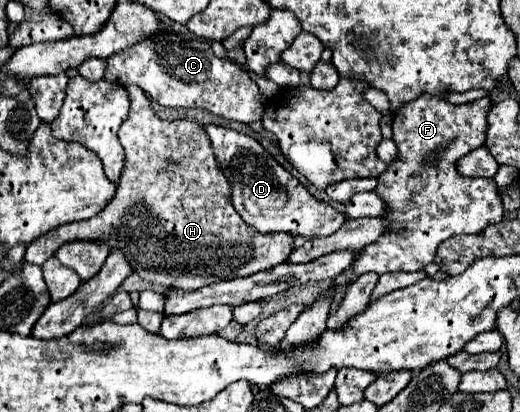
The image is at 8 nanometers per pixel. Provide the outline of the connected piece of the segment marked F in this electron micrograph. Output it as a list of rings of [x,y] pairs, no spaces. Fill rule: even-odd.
[[[421,95],[413,103],[403,105],[397,115],[393,117],[393,141],[397,143],[397,157],[395,163],[389,163],[385,173],[379,175],[377,195],[385,201],[387,211],[381,215],[389,221],[389,231],[383,233],[377,241],[369,243],[365,249],[361,249],[353,261],[353,265],[347,269],[347,273],[341,273],[333,279],[333,285],[345,285],[361,277],[363,273],[389,273],[389,271],[421,271],[427,263],[435,259],[435,251],[439,243],[453,235],[463,233],[481,233],[481,229],[499,223],[503,219],[503,203],[497,195],[497,185],[493,179],[467,179],[457,173],[455,163],[459,157],[467,155],[469,151],[481,147],[485,143],[487,133],[487,113],[491,109],[491,99],[483,97],[471,103],[453,105],[445,99]]]

